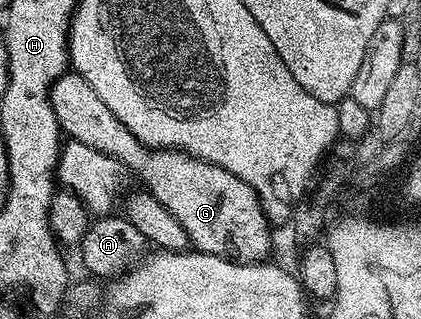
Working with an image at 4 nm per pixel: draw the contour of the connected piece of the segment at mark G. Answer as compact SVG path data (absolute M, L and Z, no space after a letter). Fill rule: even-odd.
M68 71L55 80L51 88L51 106L57 115L60 130L70 140L85 143L89 147L117 159L134 176L136 173L143 180L140 181L142 188L151 193L153 199L157 199L157 203L161 203L161 207L165 207L169 211L169 215L173 215L173 219L177 219L177 223L181 223L181 227L185 227L191 245L198 252L244 263L262 262L266 258L263 256L266 253L268 256L272 252L273 229L268 222L266 213L263 212L259 194L253 187L249 187L249 183L237 179L237 175L208 161L190 157L188 153L178 149L150 149L147 145L142 145L137 139L137 135L133 135L133 131L129 131L129 127L125 127L125 123L121 123L121 119L117 119L117 115L113 115L113 111L109 111L109 107L105 107L105 102L97 96L97 91L93 91L93 87L89 87L89 83L85 83L85 79L80 73Z

